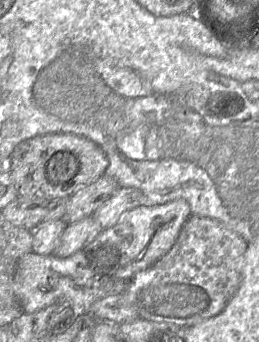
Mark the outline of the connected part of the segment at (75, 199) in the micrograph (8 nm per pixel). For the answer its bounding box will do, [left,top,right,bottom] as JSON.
[63,175,119,224]

